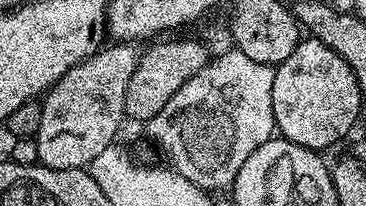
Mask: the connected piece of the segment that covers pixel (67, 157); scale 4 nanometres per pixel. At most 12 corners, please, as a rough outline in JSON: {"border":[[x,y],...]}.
{"border":[[108,45],[45,94],[36,140],[50,169],[115,144],[140,53]]}

